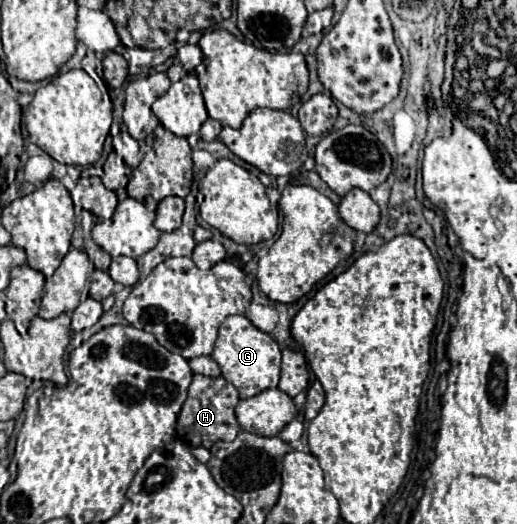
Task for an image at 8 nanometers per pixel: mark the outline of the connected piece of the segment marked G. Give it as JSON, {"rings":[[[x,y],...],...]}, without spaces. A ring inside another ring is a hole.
{"rings":[[[230,315],[220,325],[218,341],[212,357],[220,365],[222,377],[238,389],[240,399],[254,397],[260,391],[278,385],[281,372],[281,349],[268,333],[256,329],[244,315]]]}

